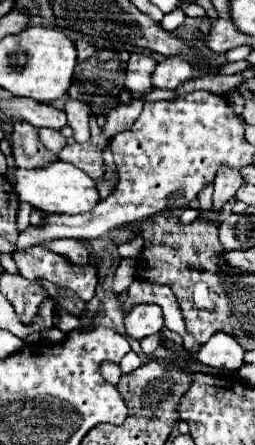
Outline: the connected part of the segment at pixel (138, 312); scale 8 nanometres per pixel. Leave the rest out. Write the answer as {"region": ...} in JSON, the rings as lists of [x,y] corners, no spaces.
{"region":[[[138,304],[124,316],[126,334],[142,340],[150,334],[158,334],[164,326],[162,308],[158,304]]]}

